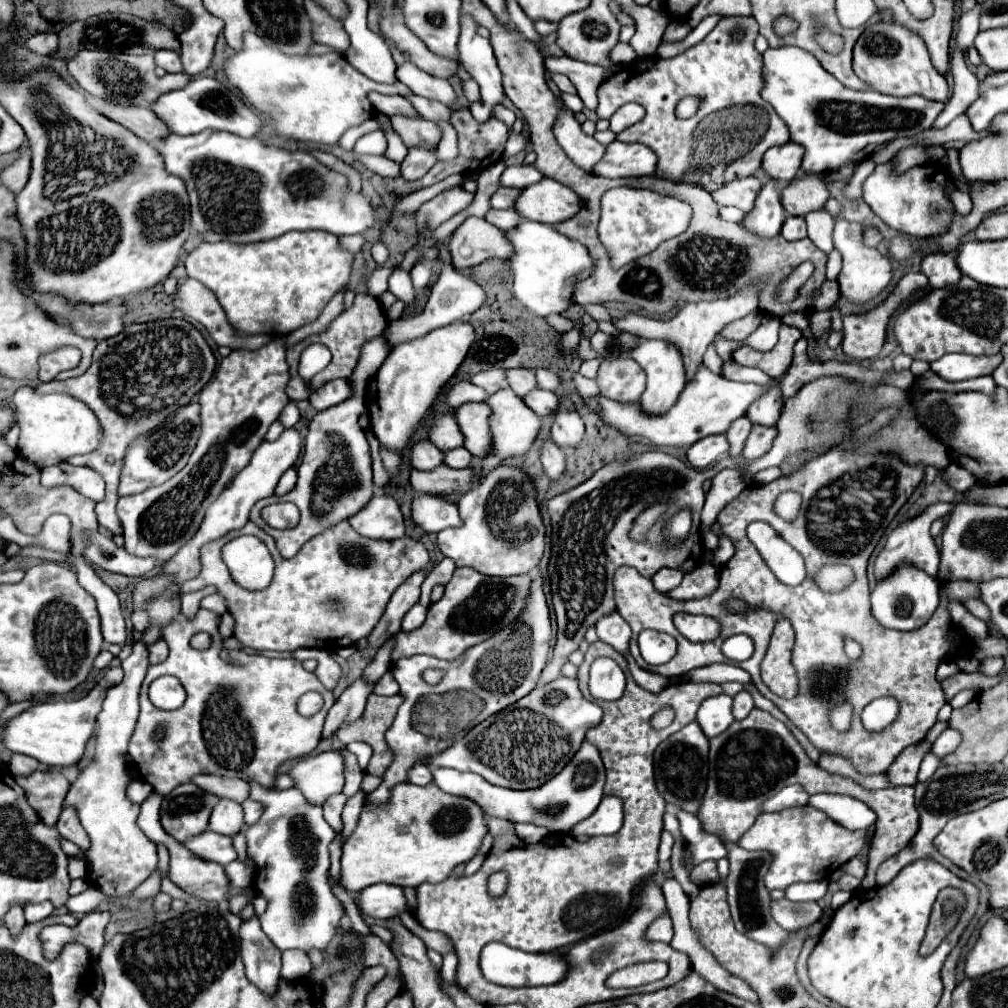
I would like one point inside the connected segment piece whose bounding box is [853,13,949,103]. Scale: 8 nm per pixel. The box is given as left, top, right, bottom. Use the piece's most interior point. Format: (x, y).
(888, 58)

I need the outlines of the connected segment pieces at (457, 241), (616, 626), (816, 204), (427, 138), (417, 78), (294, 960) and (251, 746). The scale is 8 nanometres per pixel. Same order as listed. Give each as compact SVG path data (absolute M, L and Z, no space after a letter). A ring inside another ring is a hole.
M467 217L465 223L453 231L449 251L457 269L473 267L493 257L505 261L513 257L513 245L509 243L507 235L479 217Z
M611 613L607 617L601 617L595 623L597 635L603 643L611 645L615 651L619 651L621 655L629 653L629 641L631 641L631 627L627 625L627 621L619 615L619 613Z
M805 173L785 185L781 199L787 215L803 217L811 211L823 209L825 201L829 199L829 189L827 183L823 181L823 175Z
M391 117L393 129L399 133L407 147L421 147L435 151L441 141L441 129L427 119L407 119L407 117Z
M401 65L397 69L397 79L405 83L415 95L439 101L449 109L457 107L457 93L453 91L451 83L437 77L429 77L421 69L415 69L415 65Z
M283 951L281 977L287 981L307 979L311 973L311 961L303 951Z
M199 609L193 619L187 619L183 613L179 613L171 623L161 627L161 637L169 645L169 657L159 665L149 665L149 669L147 669L145 681L141 685L141 695L139 695L141 713L139 713L139 721L137 721L135 733L129 743L129 755L131 755L133 763L137 765L137 771L153 787L155 793L165 797L177 785L191 783L191 779L195 775L205 775L205 773L213 773L213 775L221 775L221 777L225 777L225 775L239 777L245 781L255 781L265 789L271 789L271 787L275 787L275 777L277 777L277 769L281 763L299 759L299 757L307 757L319 745L321 729L323 729L327 711L335 703L335 697L331 691L327 691L321 685L321 681L317 679L315 673L309 673L303 669L301 661L269 659L269 657L247 653L247 651L229 651L235 665L221 661L219 653L223 649L223 637L219 633L219 615L213 611L207 611L207 609ZM201 631L209 633L213 639L211 647L207 651L197 651L189 645L189 639ZM161 675L177 675L177 679L183 683L183 687L187 691L187 699L185 699L183 707L173 709L173 711L163 711L163 709L157 709L155 705L151 705L151 701L147 697L147 689L149 689L149 683ZM307 691L319 691L325 697L325 709L321 709L317 715L313 715L309 719L301 717L295 709L297 699ZM157 723L167 725L167 733L165 733L163 741L153 739L153 731L155 731ZM203 723L211 723L211 749L207 747L205 737L203 737Z

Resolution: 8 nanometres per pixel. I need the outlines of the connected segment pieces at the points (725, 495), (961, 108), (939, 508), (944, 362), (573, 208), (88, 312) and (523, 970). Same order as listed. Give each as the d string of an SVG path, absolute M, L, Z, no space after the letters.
M723 469L713 477L713 485L707 493L703 515L701 515L701 529L705 531L711 527L719 515L719 511L733 501L743 489L747 487L747 481L741 477L737 469Z
M957 51L951 59L951 75L955 81L955 89L953 95L945 107L945 111L937 117L935 121L935 129L945 127L949 121L953 121L957 115L965 113L965 109L979 97L979 79L967 69L963 55Z
M937 503L937 505L931 505L927 511L923 511L919 517L899 525L897 529L893 529L893 533L887 537L887 543L885 547L881 549L881 553L877 555L875 559L875 577L877 581L883 581L885 577L889 577L899 563L911 563L913 567L921 569L921 571L929 571L931 577L939 579L939 551L935 547L935 541L929 533L929 527L935 519L943 517L951 512L955 507L955 503Z
M943 355L931 363L931 371L945 381L965 381L981 375L991 375L995 367L1003 361L1003 355L995 357L971 357L971 355Z
M543 179L521 191L515 209L521 217L541 223L563 223L583 209L581 197L555 179Z
M35 293L29 297L35 297L41 307L51 309L55 321L71 323L73 329L79 335L93 337L97 341L103 341L115 333L119 333L123 325L123 315L127 313L125 303L67 303L63 297L55 297L53 293Z
M489 943L481 951L481 971L487 981L509 987L533 987L533 985L553 985L565 977L567 963L561 955L555 953L525 953L507 947L505 943Z

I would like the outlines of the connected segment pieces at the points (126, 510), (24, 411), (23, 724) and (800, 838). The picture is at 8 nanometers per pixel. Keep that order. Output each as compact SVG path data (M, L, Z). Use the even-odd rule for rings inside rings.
M281 337L257 351L231 351L221 361L213 379L199 393L203 433L189 463L163 485L151 487L139 495L121 497L117 503L125 549L131 555L151 555L165 563L197 533L207 507L221 495L231 479L249 465L269 425L277 421L283 407L289 403L285 393L287 381L289 365L285 361L285 343Z
M21 387L11 403L17 409L17 421L21 425L19 453L23 453L23 457L33 465L55 465L73 455L91 453L91 449L99 445L99 421L83 401L59 393L39 395L31 387Z
M121 667L107 669L105 677L99 681L99 685L95 685L95 689L87 697L83 697L79 701L63 701L63 699L45 701L45 703L39 703L31 709L23 711L21 715L13 717L7 723L5 739L3 739L5 747L11 749L13 753L29 755L29 757L33 757L39 763L49 765L49 767L63 769L63 767L77 765L85 755L87 741L93 737L93 733L97 729L95 719L101 711L101 703L105 699L107 689L121 683L121 679L123 679L123 669Z
M803 805L781 813L759 815L755 825L737 841L737 845L747 851L769 851L773 861L765 875L765 885L767 889L787 889L791 883L799 881L829 879L833 869L839 869L849 859L857 857L865 841L867 831L847 831L817 809Z

